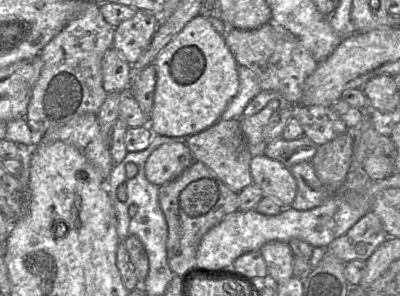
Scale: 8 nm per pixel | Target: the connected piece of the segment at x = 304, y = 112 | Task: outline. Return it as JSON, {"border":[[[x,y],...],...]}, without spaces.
{"border":[[[297,105],[295,118],[301,124],[304,136],[320,146],[350,131],[333,106]]]}

